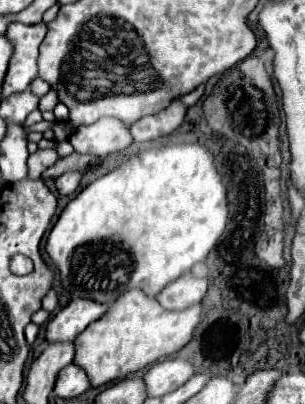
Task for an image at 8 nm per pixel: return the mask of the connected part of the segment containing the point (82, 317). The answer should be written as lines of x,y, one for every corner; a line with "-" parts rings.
76,298
48,322
46,338
48,340
74,340
88,324
102,318
108,308
110,308
108,304
102,304
96,300

